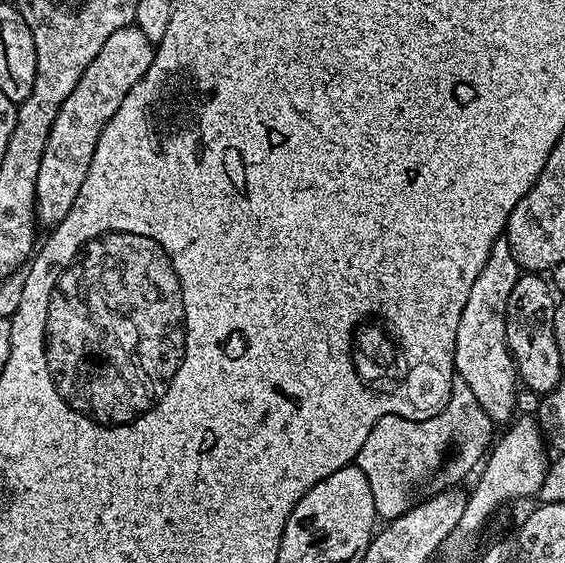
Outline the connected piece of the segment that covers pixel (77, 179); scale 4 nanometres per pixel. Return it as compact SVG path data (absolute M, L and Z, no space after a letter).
M135 24L118 28L106 44L102 44L98 56L86 64L86 72L82 72L82 80L74 84L74 92L66 96L66 104L58 108L58 116L54 116L54 128L50 128L50 136L46 140L46 152L42 152L42 164L38 164L38 184L36 185L36 220L41 227L51 228L66 218L66 212L74 206L78 198L78 188L82 188L82 180L86 180L86 172L90 172L90 160L94 160L94 148L98 148L98 136L102 136L102 128L118 112L118 104L126 100L126 92L142 80L146 68L150 68L154 44Z

